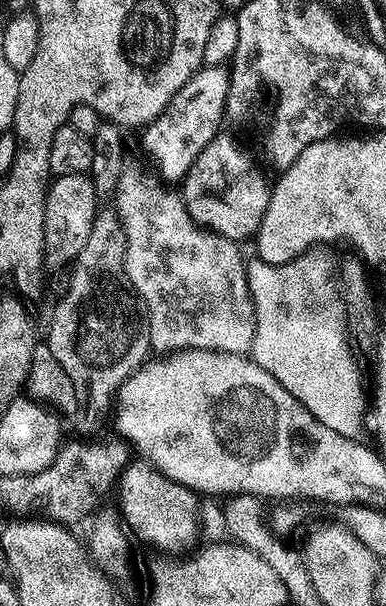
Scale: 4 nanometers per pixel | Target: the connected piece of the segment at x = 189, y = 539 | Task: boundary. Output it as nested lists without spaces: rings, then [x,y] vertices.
[[[132,461],[124,468],[123,473],[119,475],[117,483],[117,494],[119,490],[119,506],[122,521],[126,529],[132,535],[134,533],[143,542],[148,542],[151,546],[156,546],[159,550],[164,550],[167,556],[183,556],[196,545],[195,541],[199,538],[199,502],[196,491],[190,490],[187,486],[177,484],[171,479],[169,474],[162,474],[154,466],[146,461]]]

